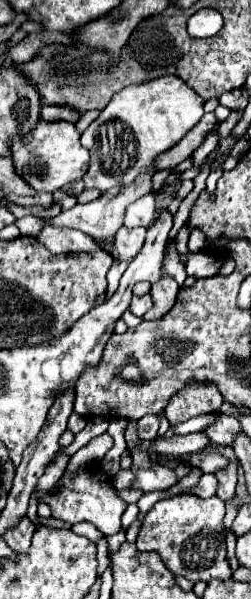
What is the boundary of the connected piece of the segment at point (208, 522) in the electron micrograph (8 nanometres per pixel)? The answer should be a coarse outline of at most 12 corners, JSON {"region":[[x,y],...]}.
{"region":[[217,496],[159,500],[137,550],[191,582],[231,578]]}

